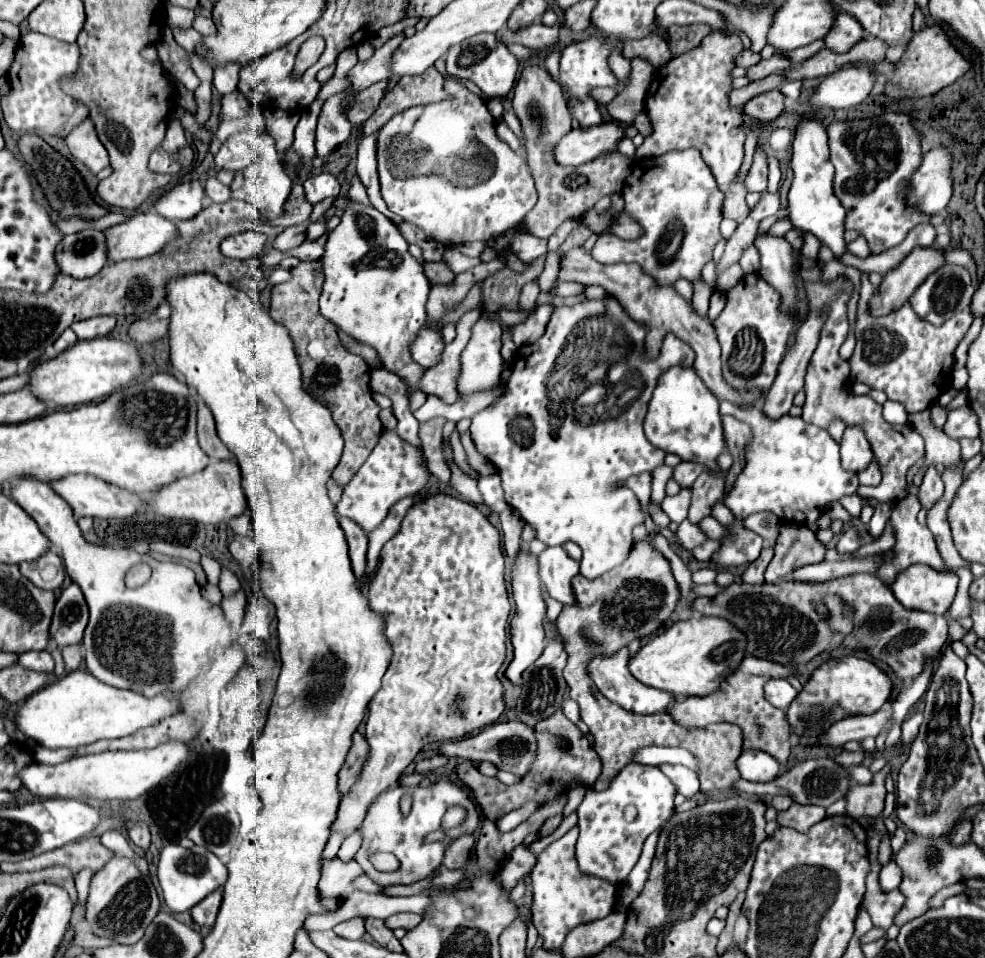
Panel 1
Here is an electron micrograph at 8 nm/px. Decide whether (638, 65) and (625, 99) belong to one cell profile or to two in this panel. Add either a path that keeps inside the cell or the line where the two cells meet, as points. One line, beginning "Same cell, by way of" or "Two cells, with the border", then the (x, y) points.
Same cell, by way of (638, 83)

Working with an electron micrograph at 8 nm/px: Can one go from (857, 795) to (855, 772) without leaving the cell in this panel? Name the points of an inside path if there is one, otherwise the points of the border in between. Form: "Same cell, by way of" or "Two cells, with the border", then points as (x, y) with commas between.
Two cells, with the border (852, 783), (868, 785), (868, 783), (872, 781), (872, 777), (874, 777), (875, 773)

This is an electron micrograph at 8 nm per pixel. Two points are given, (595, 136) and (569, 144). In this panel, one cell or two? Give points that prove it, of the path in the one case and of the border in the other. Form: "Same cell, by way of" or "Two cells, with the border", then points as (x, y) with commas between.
Same cell, by way of (582, 138)

